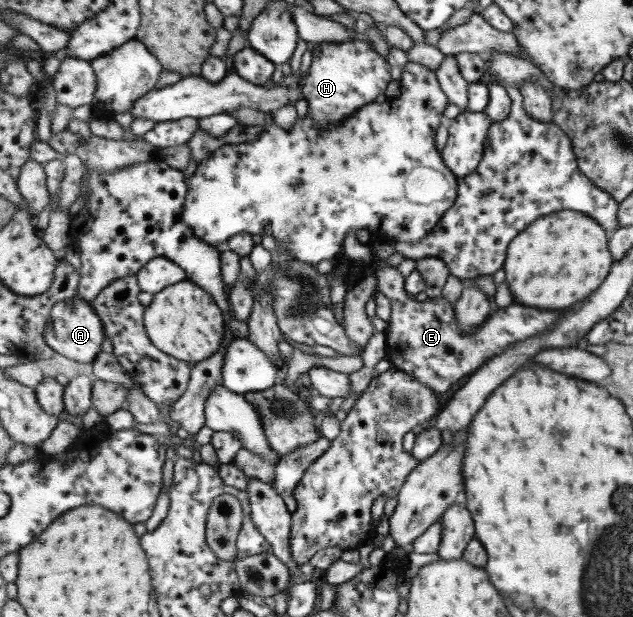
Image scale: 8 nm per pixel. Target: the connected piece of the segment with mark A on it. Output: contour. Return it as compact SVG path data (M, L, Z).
M75 295L74 298L59 302L54 307L53 315L49 323L49 328L45 333L46 343L50 348L70 359L82 363L93 363L102 353L102 343L106 335L106 327L103 319L97 313L97 309L88 300Z

